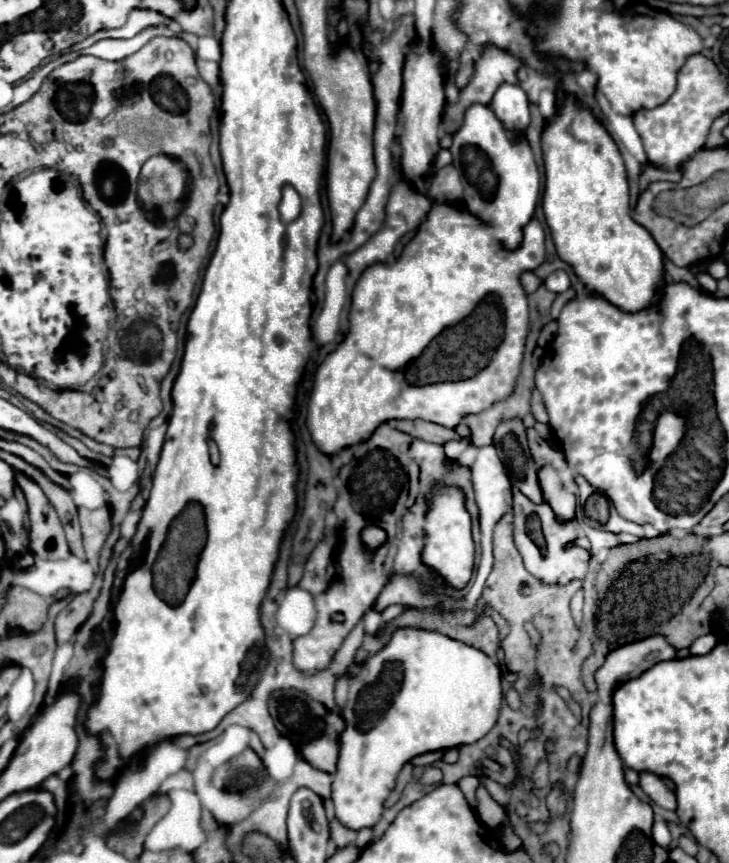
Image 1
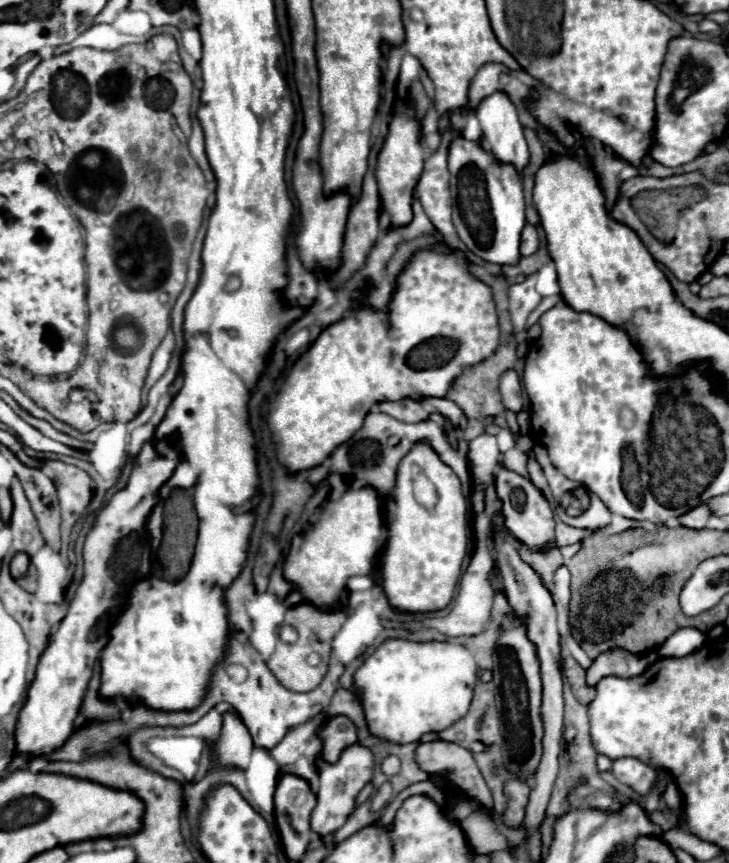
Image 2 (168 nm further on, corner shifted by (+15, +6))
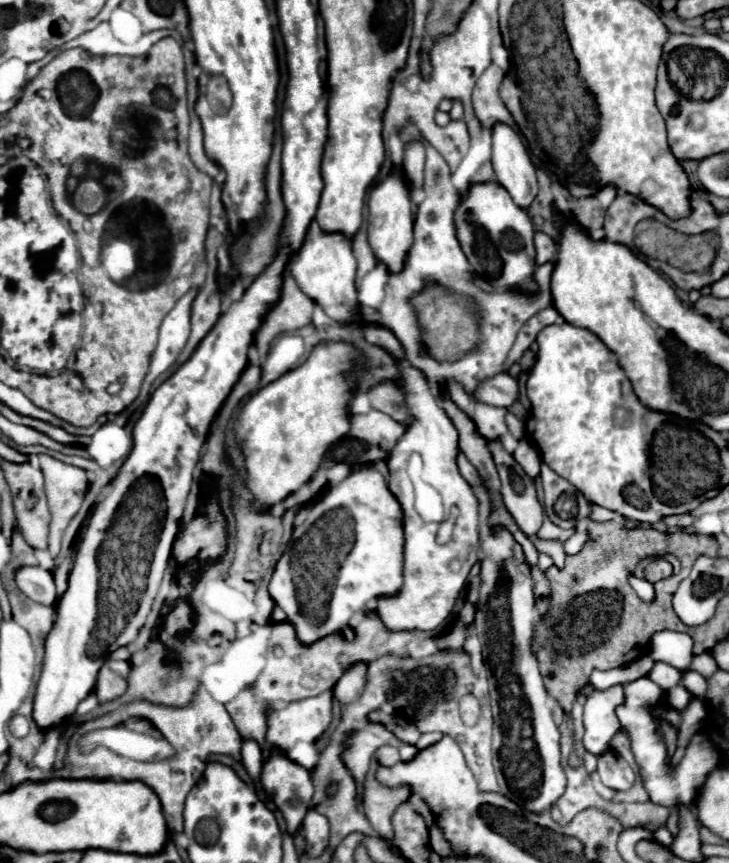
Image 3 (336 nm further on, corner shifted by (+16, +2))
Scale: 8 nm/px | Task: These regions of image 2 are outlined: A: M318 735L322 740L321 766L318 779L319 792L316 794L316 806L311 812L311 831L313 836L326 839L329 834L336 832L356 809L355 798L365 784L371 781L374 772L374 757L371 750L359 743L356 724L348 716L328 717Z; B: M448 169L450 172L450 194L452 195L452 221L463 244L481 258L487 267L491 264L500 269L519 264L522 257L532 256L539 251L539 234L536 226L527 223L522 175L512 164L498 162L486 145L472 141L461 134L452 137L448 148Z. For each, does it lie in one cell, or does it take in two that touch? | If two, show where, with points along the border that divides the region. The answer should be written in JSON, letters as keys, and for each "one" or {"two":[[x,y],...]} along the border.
{"A":{"two":[[358,743],[349,745],[336,761],[323,763]]},"B":{"two":[[526,222],[522,227],[519,242],[519,251],[522,256]]}}

